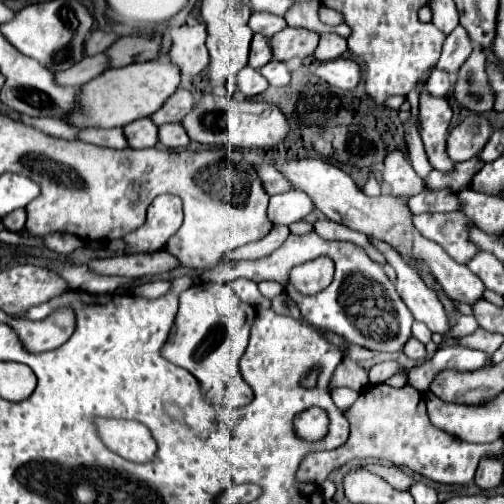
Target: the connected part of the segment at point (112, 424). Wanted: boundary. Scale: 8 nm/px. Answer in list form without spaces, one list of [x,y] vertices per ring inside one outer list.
[[[101,420],[95,422],[103,444],[115,454],[131,462],[151,462],[157,450],[157,444],[141,422],[127,420]]]

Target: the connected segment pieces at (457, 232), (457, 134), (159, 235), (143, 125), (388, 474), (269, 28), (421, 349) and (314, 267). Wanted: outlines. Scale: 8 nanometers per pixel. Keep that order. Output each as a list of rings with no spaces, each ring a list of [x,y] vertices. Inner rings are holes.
[[[461,212],[447,214],[419,214],[413,216],[413,226],[439,246],[459,264],[467,264],[477,248],[467,240],[469,220]]]
[[[481,114],[467,116],[459,126],[451,130],[447,138],[447,152],[451,160],[463,162],[477,156],[485,148],[491,132],[493,132],[491,122],[485,116]]]
[[[157,196],[147,212],[147,222],[125,236],[133,252],[157,252],[167,246],[167,240],[183,222],[182,201],[179,196]]]
[[[151,118],[135,120],[127,124],[123,130],[129,146],[133,148],[151,148],[151,146],[157,146],[159,142],[159,128]]]
[[[369,464],[369,466],[365,466],[365,468],[369,468],[371,472],[379,474],[381,478],[385,478],[385,480],[387,480],[393,488],[397,488],[397,490],[409,490],[409,488],[415,484],[415,480],[413,480],[405,470],[401,470],[401,468],[397,468],[397,466]]]
[[[253,12],[249,18],[249,26],[253,32],[259,32],[263,36],[273,36],[279,30],[283,30],[287,26],[287,22],[281,16],[275,14],[267,14],[267,12]]]
[[[409,338],[409,342],[405,344],[403,352],[405,352],[409,358],[413,358],[413,360],[425,360],[425,358],[427,358],[427,350],[425,350],[425,346],[423,346],[417,338]]]
[[[315,258],[311,262],[291,268],[289,286],[303,296],[323,292],[333,280],[333,262],[329,258]]]

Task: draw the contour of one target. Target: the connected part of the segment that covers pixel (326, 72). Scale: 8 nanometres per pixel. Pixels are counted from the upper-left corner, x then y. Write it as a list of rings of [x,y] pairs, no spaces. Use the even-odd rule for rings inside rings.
[[[337,58],[315,68],[315,76],[323,78],[325,82],[341,90],[353,90],[361,82],[361,68],[357,62],[349,58]]]

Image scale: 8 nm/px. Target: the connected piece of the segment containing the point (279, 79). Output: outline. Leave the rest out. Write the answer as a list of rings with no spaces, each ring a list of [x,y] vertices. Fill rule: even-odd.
[[[271,60],[267,62],[267,66],[261,68],[261,74],[269,80],[271,86],[287,86],[291,80],[291,72],[287,70],[287,66],[279,60]]]

